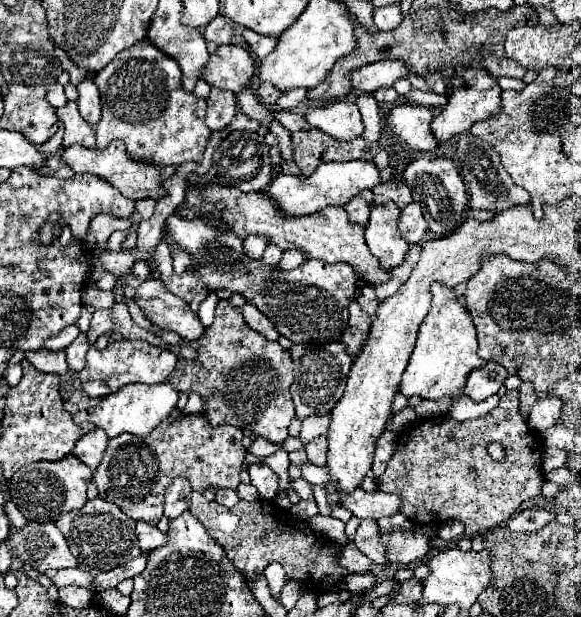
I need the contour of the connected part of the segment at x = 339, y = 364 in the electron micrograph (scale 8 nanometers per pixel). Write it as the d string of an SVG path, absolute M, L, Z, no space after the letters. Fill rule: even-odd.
M342 342L330 344L294 344L290 348L290 356L294 362L294 384L292 398L296 406L296 418L304 420L316 414L328 414L336 402L344 394L344 386L348 380L348 372L352 366L352 356L346 352Z

